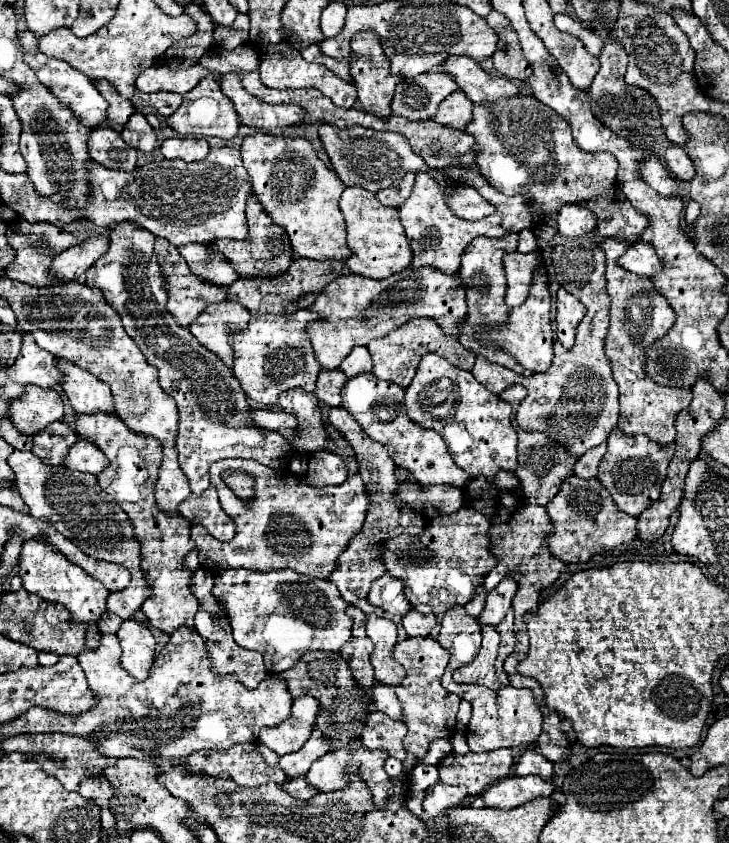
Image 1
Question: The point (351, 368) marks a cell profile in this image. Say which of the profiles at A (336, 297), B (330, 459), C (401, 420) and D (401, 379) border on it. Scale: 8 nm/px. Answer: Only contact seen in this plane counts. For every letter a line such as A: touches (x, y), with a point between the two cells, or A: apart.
A: touches (349, 352)
B: apart
C: touches (359, 374)
D: touches (371, 357)

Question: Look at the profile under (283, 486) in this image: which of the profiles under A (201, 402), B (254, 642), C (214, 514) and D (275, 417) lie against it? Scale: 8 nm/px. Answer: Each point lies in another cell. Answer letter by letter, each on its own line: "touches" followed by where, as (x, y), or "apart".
A: touches (269, 466)
B: touches (273, 570)
C: touches (213, 536)
D: apart

